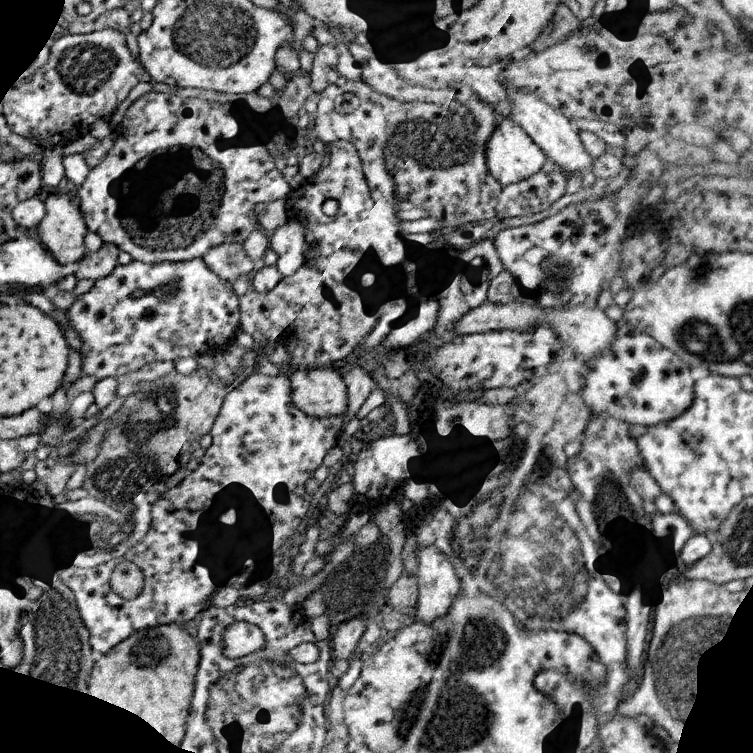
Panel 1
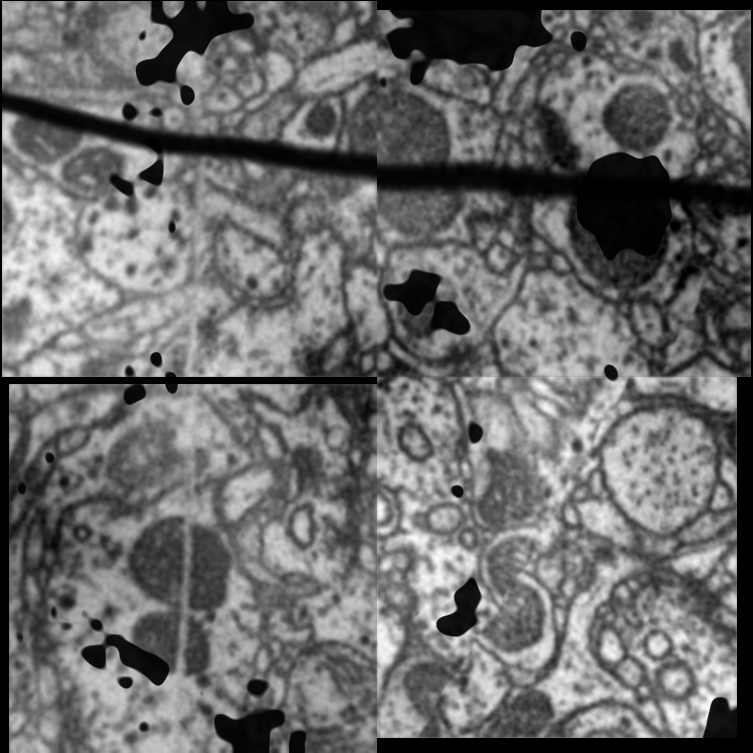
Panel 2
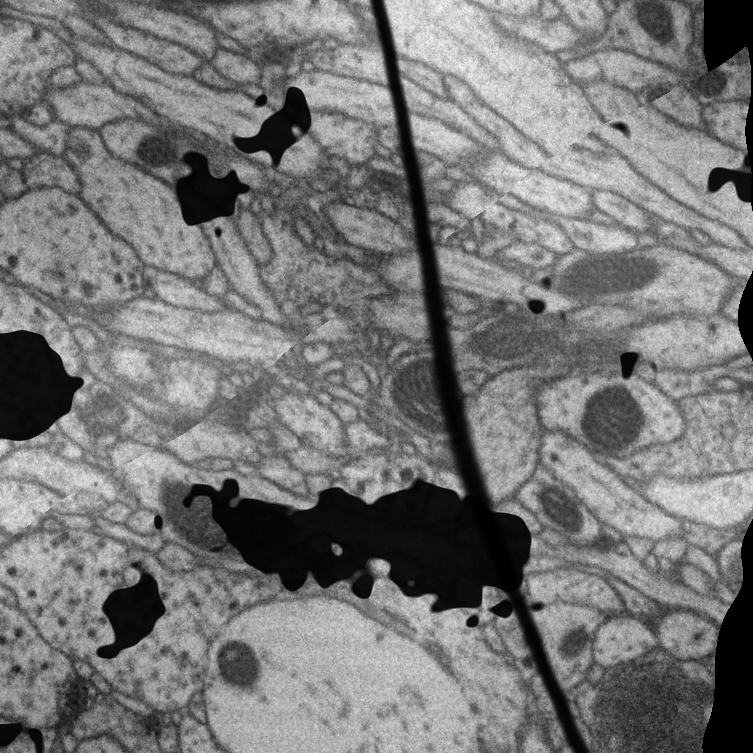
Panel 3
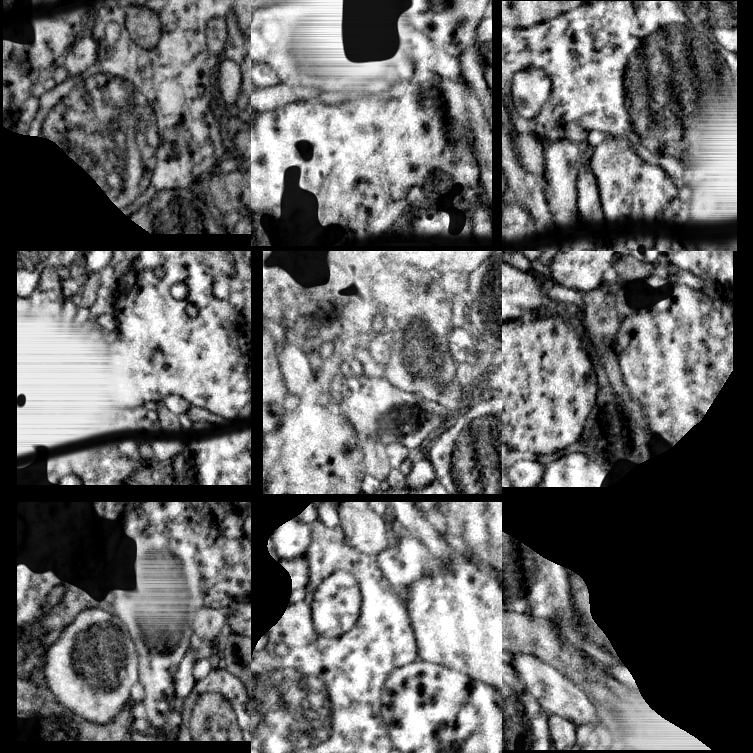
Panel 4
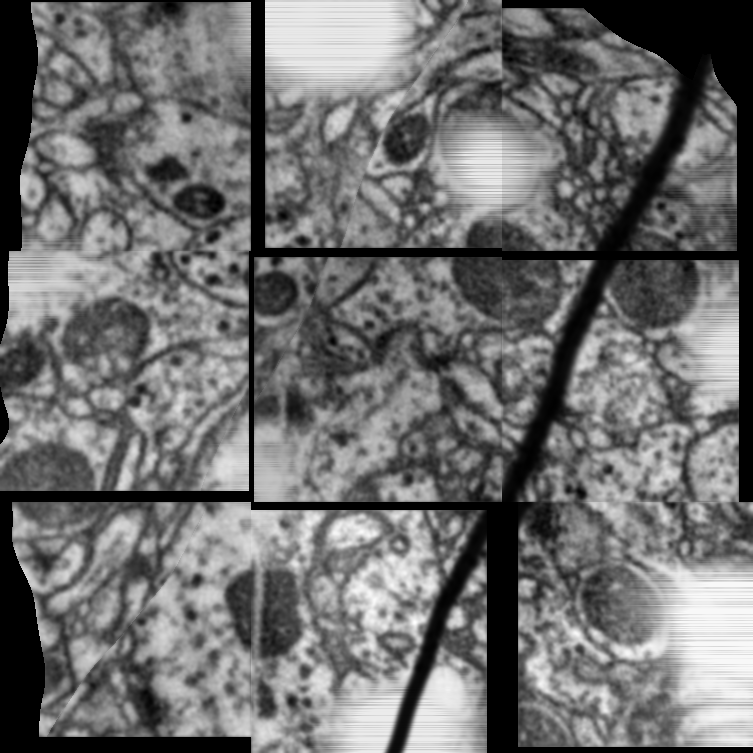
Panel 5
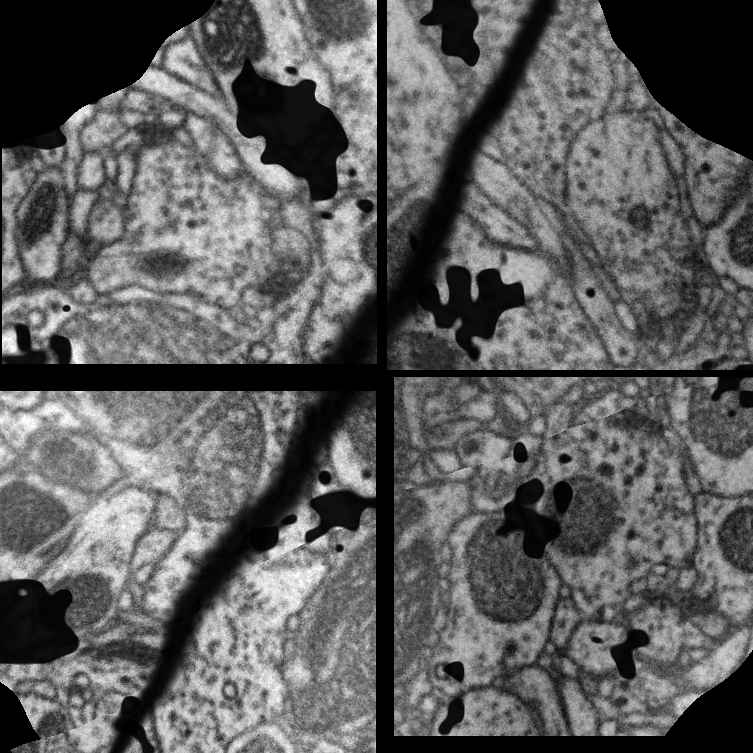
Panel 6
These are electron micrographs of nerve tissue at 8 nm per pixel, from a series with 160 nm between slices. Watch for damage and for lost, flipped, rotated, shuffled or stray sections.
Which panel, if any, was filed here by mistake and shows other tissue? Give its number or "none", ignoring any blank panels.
3

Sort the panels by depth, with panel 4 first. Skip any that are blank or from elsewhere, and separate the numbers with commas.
4, 5, 2, 1, 6

